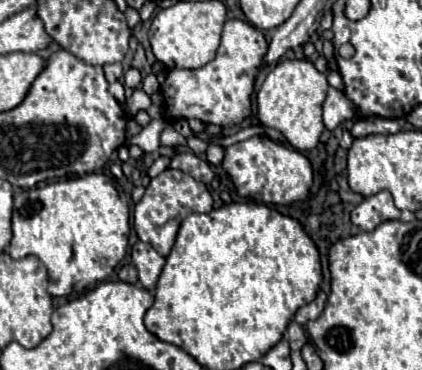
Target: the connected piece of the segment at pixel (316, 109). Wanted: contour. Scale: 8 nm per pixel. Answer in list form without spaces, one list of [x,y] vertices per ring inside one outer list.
[[[281,60],[265,78],[257,92],[257,116],[263,126],[279,130],[293,148],[311,150],[323,132],[321,108],[327,92],[327,76],[307,60]]]

